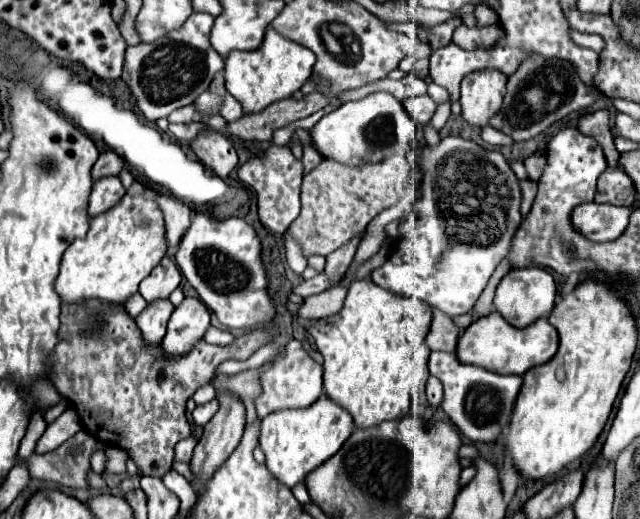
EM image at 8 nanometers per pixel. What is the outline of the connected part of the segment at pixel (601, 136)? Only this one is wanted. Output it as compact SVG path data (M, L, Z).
M607 108L597 110L593 114L587 114L581 118L579 122L579 130L593 136L598 144L603 146L605 150L605 158L609 168L617 168L617 160L619 160L619 152L613 144L613 132L611 132L611 112Z

